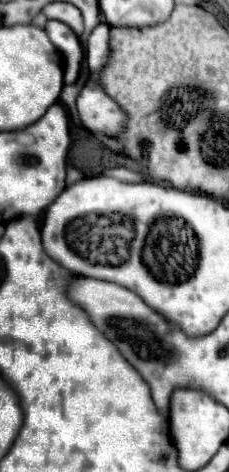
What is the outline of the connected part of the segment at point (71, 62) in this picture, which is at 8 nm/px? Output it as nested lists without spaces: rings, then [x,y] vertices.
[[[49,20],[45,24],[45,32],[63,56],[63,62],[65,62],[63,80],[65,80],[65,84],[73,84],[79,76],[79,64],[83,58],[83,50],[81,50],[77,36],[73,34],[73,30],[69,26],[65,26],[63,22],[57,22],[57,20]]]

